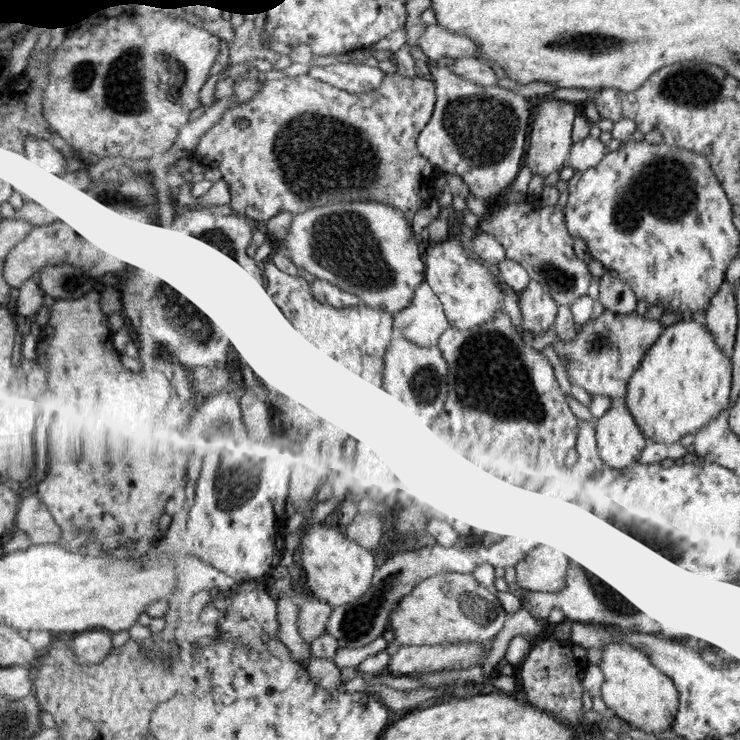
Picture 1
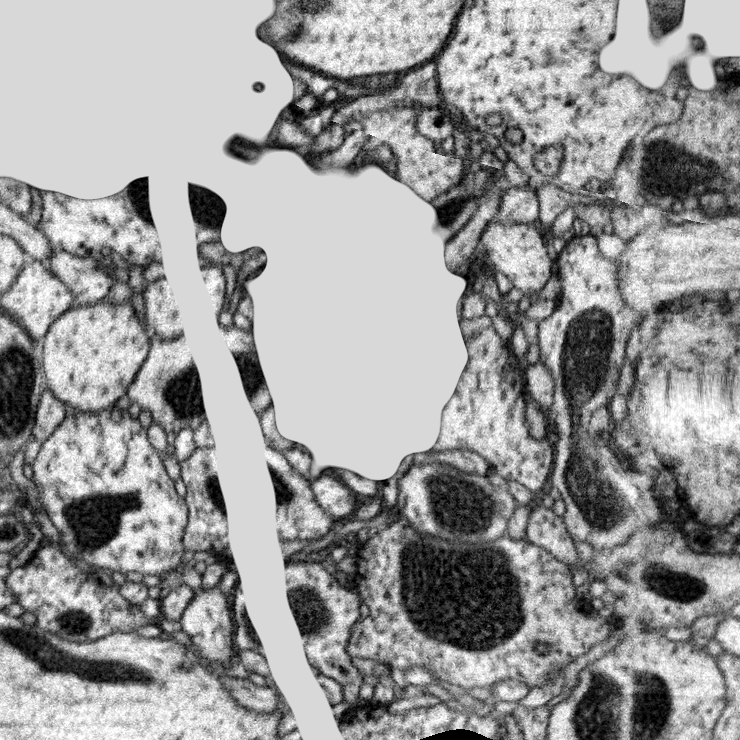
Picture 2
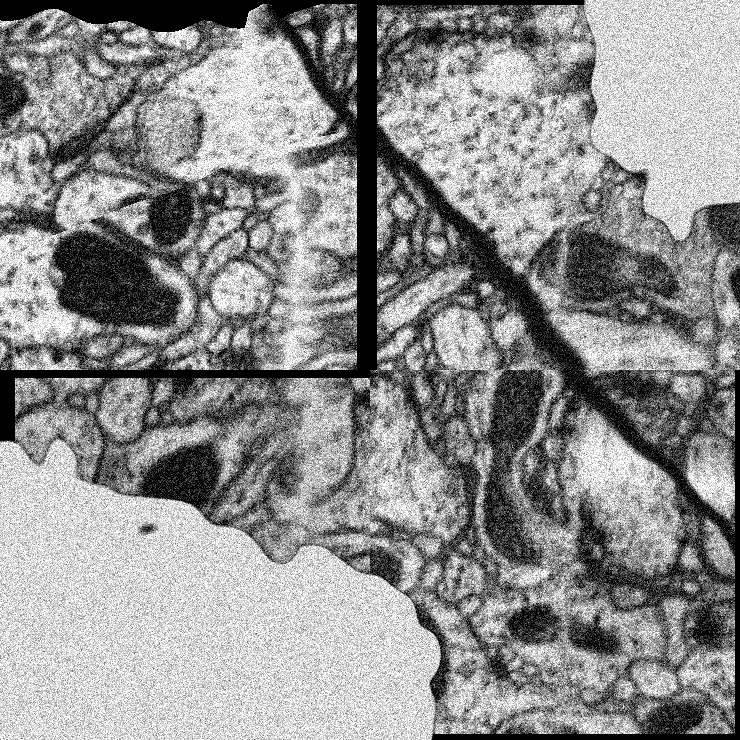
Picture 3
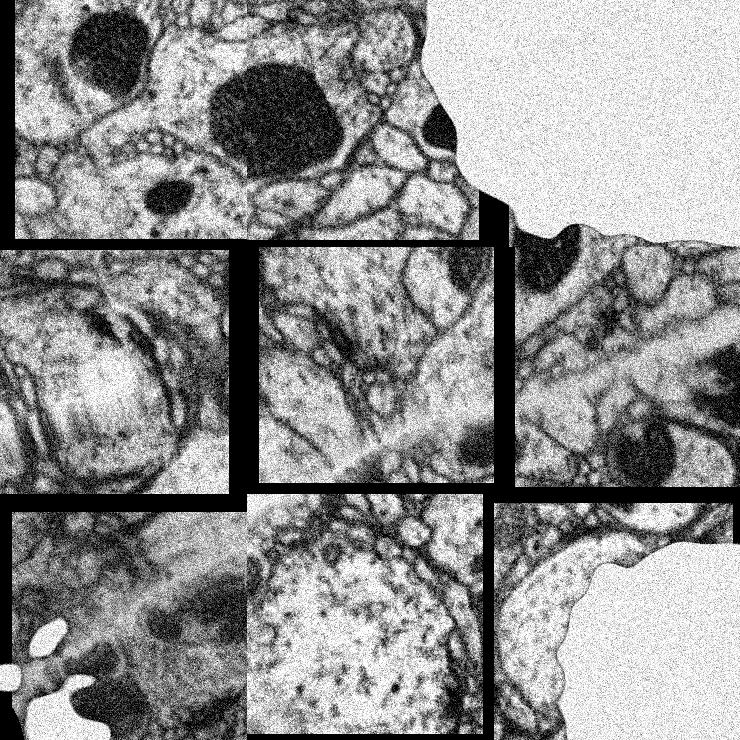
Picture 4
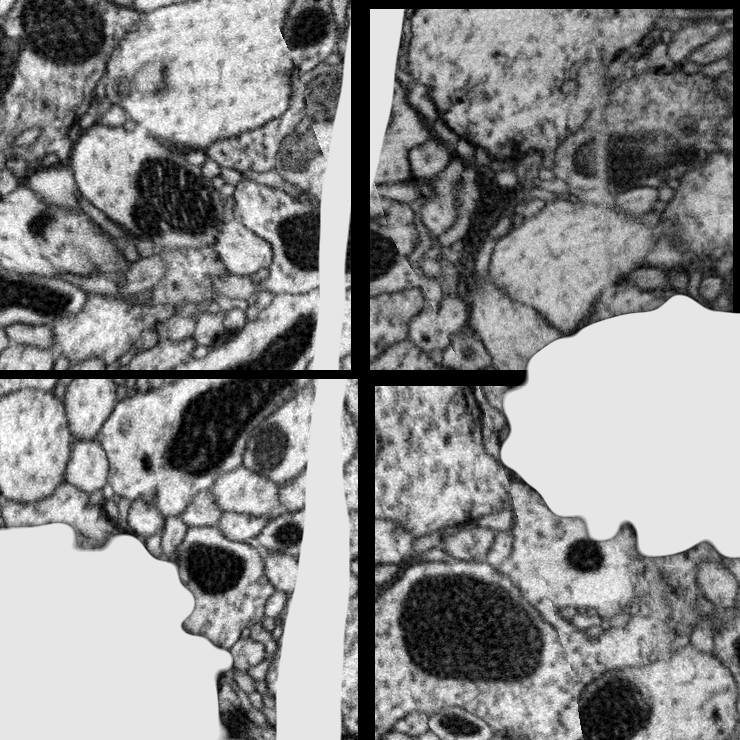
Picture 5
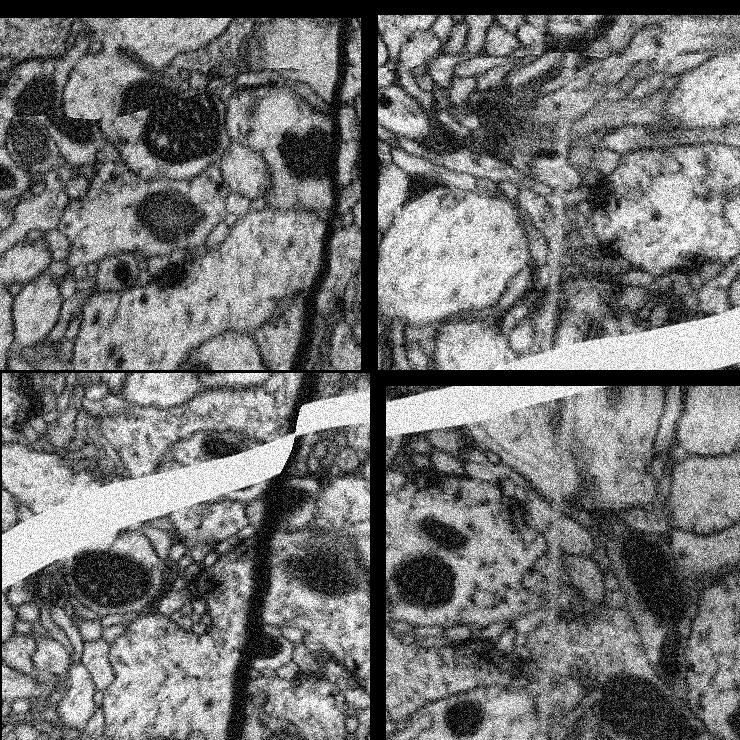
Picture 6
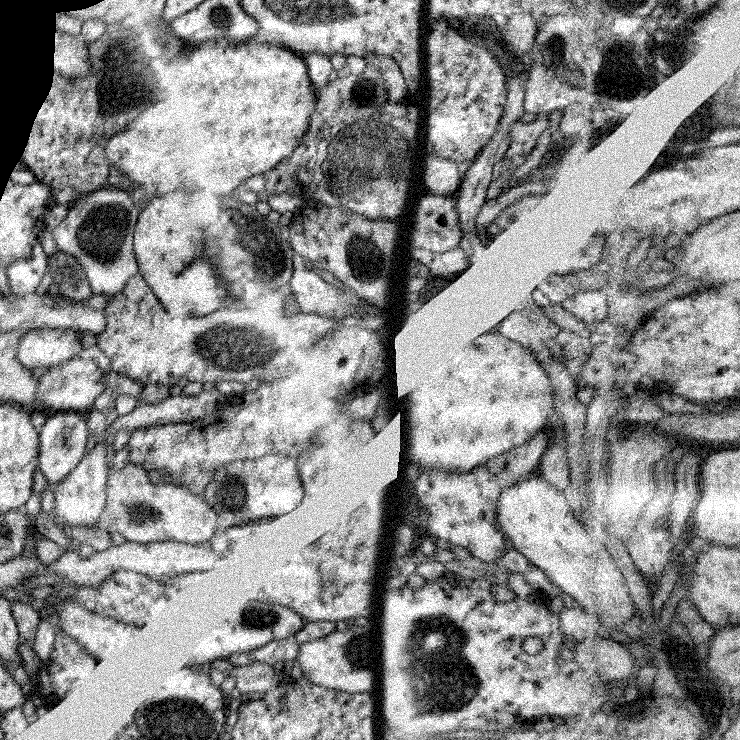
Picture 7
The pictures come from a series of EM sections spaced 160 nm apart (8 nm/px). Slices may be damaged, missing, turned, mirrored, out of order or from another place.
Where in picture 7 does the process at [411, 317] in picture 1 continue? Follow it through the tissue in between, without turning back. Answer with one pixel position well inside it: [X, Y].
[144, 511]

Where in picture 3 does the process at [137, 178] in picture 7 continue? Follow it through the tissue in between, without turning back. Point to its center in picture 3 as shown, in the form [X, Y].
[263, 93]

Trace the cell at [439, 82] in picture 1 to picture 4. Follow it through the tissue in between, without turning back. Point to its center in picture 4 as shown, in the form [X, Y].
[388, 39]

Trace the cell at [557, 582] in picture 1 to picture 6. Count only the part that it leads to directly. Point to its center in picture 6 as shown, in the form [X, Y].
[242, 169]

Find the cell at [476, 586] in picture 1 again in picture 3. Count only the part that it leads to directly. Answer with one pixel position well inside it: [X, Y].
[327, 208]

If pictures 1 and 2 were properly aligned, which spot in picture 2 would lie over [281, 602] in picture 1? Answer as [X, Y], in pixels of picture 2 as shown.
[564, 215]

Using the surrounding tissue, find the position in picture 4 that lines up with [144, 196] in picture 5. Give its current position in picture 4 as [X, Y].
[664, 447]

